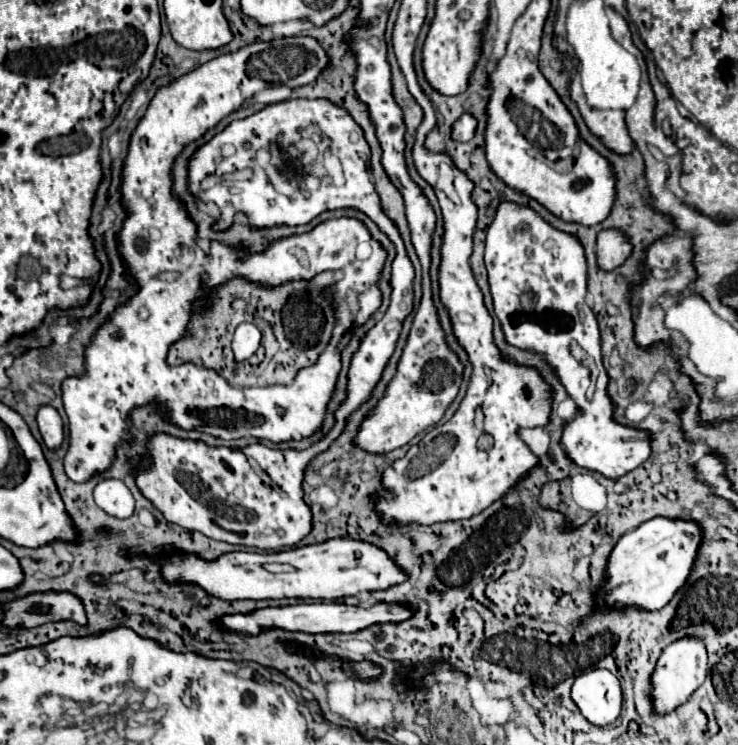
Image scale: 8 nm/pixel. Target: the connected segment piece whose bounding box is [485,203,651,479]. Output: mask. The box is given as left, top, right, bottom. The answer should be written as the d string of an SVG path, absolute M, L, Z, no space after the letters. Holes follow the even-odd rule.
M501 203L497 209L497 215L487 231L485 241L485 267L489 273L489 285L495 305L495 315L501 323L501 329L505 333L505 341L513 347L519 347L523 351L533 351L545 355L545 361L555 369L559 381L565 385L567 395L575 401L579 413L575 419L567 421L563 425L561 445L565 455L577 465L587 471L597 471L607 479L619 479L625 473L639 467L649 455L649 439L645 431L623 427L613 421L613 405L607 397L607 375L601 365L601 345L599 345L599 327L597 319L593 317L593 311L589 305L585 305L587 295L587 265L583 247L575 237L569 237L567 233L561 233L553 229L549 223L545 223L533 209L519 207L515 203ZM571 343L577 343L589 357L593 357L599 375L595 381L589 377L589 369L585 369L571 351Z

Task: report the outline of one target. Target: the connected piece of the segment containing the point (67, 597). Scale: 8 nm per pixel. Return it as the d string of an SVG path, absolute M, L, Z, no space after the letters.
M37 593L5 605L7 627L35 627L45 621L73 619L79 625L87 625L85 609L81 601L71 593Z

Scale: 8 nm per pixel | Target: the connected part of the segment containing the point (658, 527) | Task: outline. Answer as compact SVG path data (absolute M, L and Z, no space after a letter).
M665 517L649 519L625 533L607 559L605 579L597 591L597 607L603 611L625 611L627 607L657 611L665 607L673 593L685 585L699 543L701 531L695 523L679 519L669 521Z

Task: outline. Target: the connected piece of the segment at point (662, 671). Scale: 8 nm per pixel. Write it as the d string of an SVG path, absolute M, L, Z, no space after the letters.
M681 639L667 645L651 675L649 697L651 697L653 713L665 715L675 711L691 697L691 693L705 681L705 677L707 677L707 653L705 653L705 645L699 639Z

